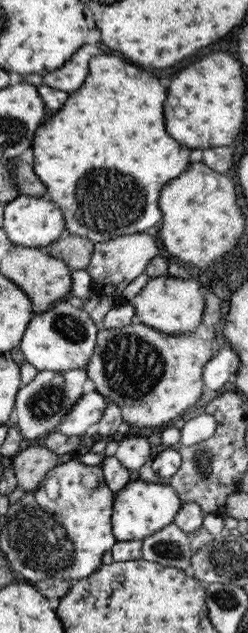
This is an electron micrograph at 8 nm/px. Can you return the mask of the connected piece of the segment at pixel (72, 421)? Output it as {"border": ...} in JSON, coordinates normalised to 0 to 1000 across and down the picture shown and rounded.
{"border":[[[383,616],[331,621],[278,652],[262,654],[254,664],[230,670],[226,681],[278,689],[335,687],[351,675],[391,668],[423,641],[431,641],[427,627]]]}

